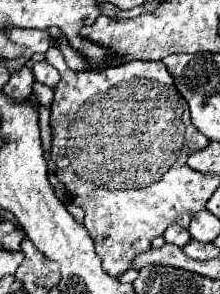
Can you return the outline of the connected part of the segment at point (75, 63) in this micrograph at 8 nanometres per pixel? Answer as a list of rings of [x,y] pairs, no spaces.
[[[61,37],[59,49],[61,49],[61,53],[63,53],[69,69],[75,69],[75,71],[87,71],[87,69],[89,69],[89,65],[87,65],[85,59],[81,57],[81,53],[75,53],[75,51],[69,47],[69,43],[65,41],[65,37]]]

